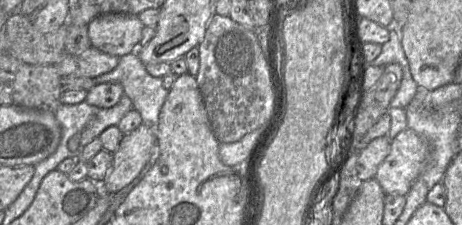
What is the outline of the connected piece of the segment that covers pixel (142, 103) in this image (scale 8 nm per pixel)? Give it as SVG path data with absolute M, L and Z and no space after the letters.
M136 51L119 57L119 63L112 71L99 75L94 81L96 84L121 84L133 108L140 113L143 124L156 129L169 90L163 87L162 78L147 72Z

